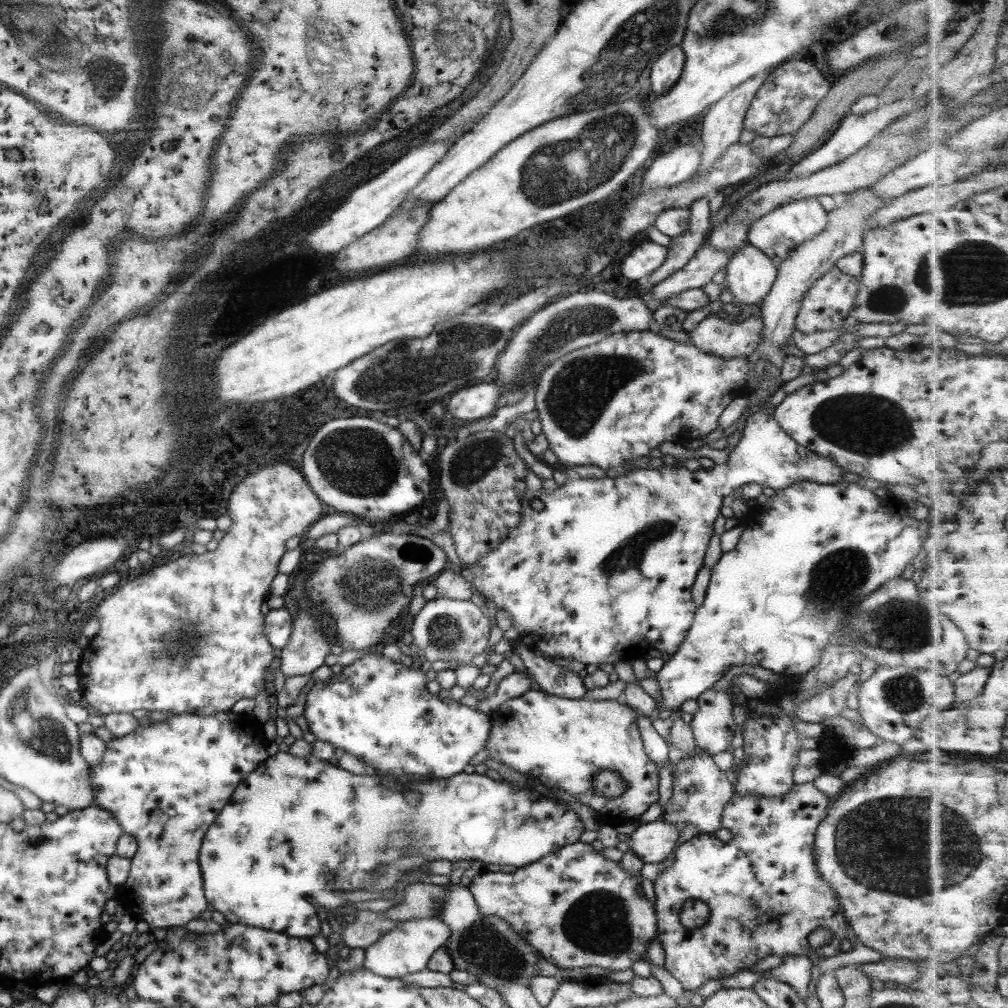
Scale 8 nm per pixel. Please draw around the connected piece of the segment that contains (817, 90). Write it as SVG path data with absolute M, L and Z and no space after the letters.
M793 57L784 61L780 65L772 68L771 72L765 76L761 86L756 88L751 102L747 107L742 127L745 130L753 130L755 136L771 138L783 134L794 134L794 132L809 118L813 107L827 94L831 84L823 78L821 72L811 64L797 60Z

